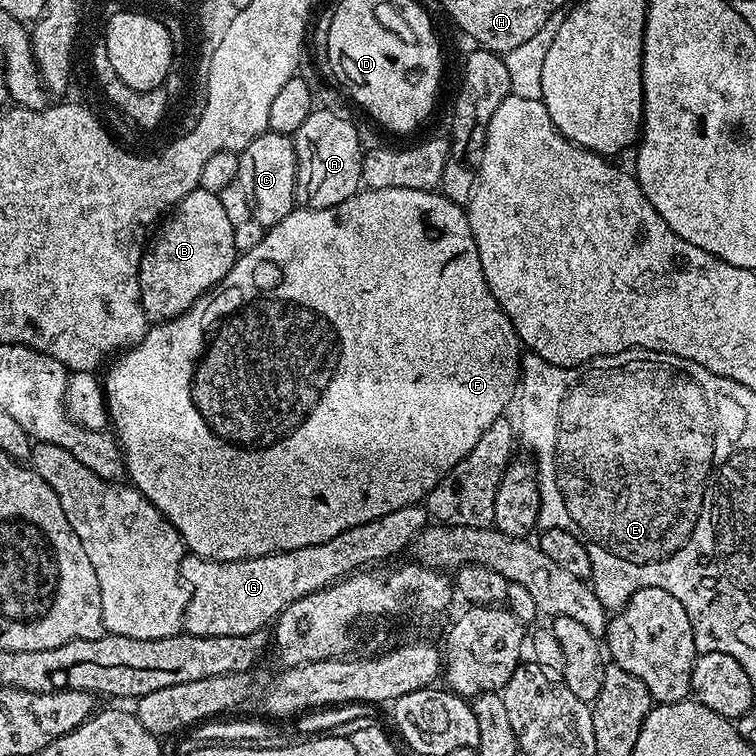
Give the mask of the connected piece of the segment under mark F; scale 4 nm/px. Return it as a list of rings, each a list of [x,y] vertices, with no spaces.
[[[370,188],[370,189],[367,189],[367,190],[361,190],[361,191],[359,191],[359,192],[357,192],[357,193],[356,193],[356,195],[355,195],[355,196],[351,196],[351,197],[350,197],[350,198],[346,198],[346,202],[338,202],[338,206],[330,206],[330,207],[329,207],[329,208],[301,208],[301,207],[297,207],[297,208],[296,208],[296,209],[295,209],[295,210],[293,210],[293,212],[291,212],[291,213],[290,213],[290,214],[289,214],[289,215],[288,215],[288,216],[287,216],[287,217],[286,217],[286,218],[282,218],[282,222],[278,222],[278,223],[277,223],[277,224],[275,224],[275,225],[274,225],[274,226],[273,226],[273,228],[269,228],[269,229],[267,229],[267,231],[265,231],[265,233],[264,233],[264,237],[263,237],[263,238],[262,238],[262,242],[260,242],[260,243],[258,243],[258,246],[255,246],[255,248],[254,248],[254,249],[252,249],[252,250],[250,250],[250,251],[249,251],[249,252],[242,252],[242,253],[239,253],[239,255],[237,255],[237,258],[236,258],[236,261],[235,261],[235,262],[234,262],[234,266],[233,266],[233,267],[232,267],[232,269],[231,269],[231,270],[230,270],[230,274],[226,274],[226,278],[225,278],[225,279],[224,279],[224,281],[223,281],[223,282],[221,282],[221,283],[220,283],[220,284],[217,284],[217,285],[216,285],[216,287],[215,287],[215,289],[214,289],[214,291],[213,291],[213,292],[212,292],[212,293],[211,293],[211,295],[209,295],[209,296],[208,296],[208,297],[207,297],[207,298],[204,298],[204,299],[199,299],[199,300],[195,300],[195,302],[194,302],[194,303],[193,303],[193,304],[192,304],[192,305],[191,305],[191,306],[190,306],[190,310],[186,310],[186,311],[185,311],[185,312],[183,312],[183,314],[181,314],[181,315],[180,315],[180,316],[175,316],[175,318],[173,318],[173,320],[165,320],[165,321],[163,321],[163,322],[156,322],[156,323],[153,323],[153,324],[152,324],[152,325],[151,325],[151,327],[149,327],[149,329],[148,329],[148,333],[146,333],[146,334],[145,334],[145,335],[144,335],[144,337],[142,337],[142,338],[141,338],[141,339],[140,339],[140,340],[139,340],[139,342],[137,342],[137,343],[136,343],[136,347],[134,347],[134,348],[130,348],[130,349],[127,349],[127,350],[124,350],[124,351],[121,351],[121,352],[120,352],[120,353],[119,353],[119,355],[117,355],[117,356],[116,356],[116,357],[115,357],[115,359],[113,359],[113,360],[112,360],[112,361],[111,361],[111,363],[109,363],[109,364],[108,364],[108,365],[107,365],[107,368],[108,368],[108,367],[109,367],[109,368],[108,368],[108,377],[107,377],[107,376],[106,376],[106,375],[105,375],[105,376],[104,376],[104,377],[103,377],[103,380],[102,380],[102,383],[103,383],[103,385],[104,385],[104,395],[105,395],[105,396],[106,396],[106,397],[107,397],[107,399],[108,399],[108,415],[109,415],[109,417],[110,417],[110,424],[111,424],[111,427],[112,427],[112,428],[113,428],[113,429],[114,429],[114,432],[115,432],[115,435],[116,435],[116,436],[117,436],[117,437],[118,437],[118,439],[119,439],[119,442],[120,442],[120,447],[121,447],[121,449],[122,449],[122,451],[123,451],[123,454],[124,454],[124,466],[125,466],[125,469],[126,469],[126,476],[127,476],[127,479],[129,479],[129,478],[130,478],[130,479],[132,479],[132,480],[129,480],[129,481],[130,481],[130,484],[131,484],[131,487],[133,487],[133,488],[136,488],[136,489],[138,489],[138,491],[139,491],[139,492],[141,492],[141,493],[142,493],[142,494],[143,494],[143,496],[145,496],[145,498],[147,498],[147,499],[148,499],[148,502],[149,502],[149,504],[153,504],[153,506],[154,506],[154,507],[155,507],[155,508],[156,508],[156,509],[158,509],[158,510],[159,510],[159,512],[161,512],[161,514],[163,514],[163,516],[165,516],[165,517],[166,517],[166,519],[168,519],[168,520],[169,520],[169,521],[170,521],[170,523],[172,523],[172,524],[173,524],[173,526],[175,526],[175,528],[177,528],[177,530],[178,530],[178,531],[180,531],[180,537],[182,537],[182,538],[183,538],[183,540],[184,540],[184,546],[185,546],[185,549],[187,549],[187,551],[188,551],[188,552],[189,552],[189,553],[191,553],[191,555],[194,555],[194,556],[202,556],[202,557],[204,557],[204,558],[206,558],[206,559],[207,559],[207,560],[245,560],[245,559],[246,559],[246,558],[258,558],[258,557],[259,557],[259,556],[265,556],[265,555],[266,555],[266,554],[274,554],[274,553],[275,553],[275,552],[289,552],[289,551],[290,551],[290,550],[302,550],[302,546],[318,546],[318,545],[319,545],[319,544],[321,544],[321,543],[322,543],[322,542],[330,542],[330,538],[338,538],[338,534],[342,534],[342,530],[350,530],[350,529],[351,529],[351,528],[353,528],[353,527],[354,527],[354,526],[362,526],[362,522],[374,522],[374,521],[375,521],[375,520],[377,520],[377,519],[378,519],[378,518],[382,518],[382,517],[383,517],[383,516],[385,516],[385,515],[386,515],[386,514],[390,514],[390,510],[402,510],[402,506],[410,506],[410,505],[411,505],[411,504],[420,504],[420,503],[421,503],[421,501],[423,501],[423,500],[424,500],[424,499],[425,499],[425,497],[427,497],[427,494],[428,494],[428,492],[429,492],[429,491],[430,491],[430,490],[434,490],[434,486],[435,486],[435,485],[436,485],[436,484],[437,484],[437,482],[438,482],[438,481],[439,481],[439,480],[440,480],[440,479],[441,479],[441,478],[443,478],[443,477],[444,477],[444,475],[446,475],[446,474],[447,474],[447,473],[448,473],[448,472],[449,472],[449,470],[450,470],[450,469],[451,469],[451,468],[453,468],[453,467],[454,467],[454,466],[458,466],[458,462],[459,462],[459,461],[460,461],[460,460],[461,460],[461,459],[462,459],[462,458],[466,458],[466,454],[470,454],[470,450],[474,450],[474,446],[478,446],[478,438],[482,438],[482,434],[486,434],[486,430],[490,430],[490,426],[494,426],[494,422],[495,422],[495,421],[496,421],[496,419],[498,419],[498,417],[500,417],[500,416],[502,416],[502,415],[505,415],[505,413],[507,413],[507,412],[508,412],[508,411],[509,411],[509,410],[508,410],[508,409],[507,409],[507,408],[508,408],[508,403],[510,403],[510,402],[511,402],[511,400],[512,400],[512,403],[513,403],[513,400],[514,400],[514,397],[515,397],[515,396],[516,396],[516,395],[517,395],[517,392],[518,392],[518,381],[519,381],[519,379],[520,379],[520,361],[521,361],[521,359],[522,359],[522,345],[521,345],[521,343],[520,343],[520,340],[519,340],[519,338],[518,338],[518,337],[516,337],[516,331],[515,331],[515,330],[514,330],[514,326],[513,326],[513,325],[512,325],[512,323],[511,323],[511,322],[510,322],[510,318],[509,318],[509,317],[508,317],[508,315],[507,315],[507,314],[506,314],[506,313],[504,313],[504,311],[503,311],[503,310],[502,310],[502,306],[498,306],[498,302],[497,302],[497,301],[496,301],[496,299],[495,299],[495,298],[494,298],[494,294],[490,294],[490,286],[489,286],[489,285],[488,285],[488,283],[487,283],[487,282],[486,282],[486,278],[485,278],[485,277],[484,277],[484,271],[483,271],[483,270],[482,270],[482,258],[478,258],[478,246],[477,246],[477,245],[476,245],[476,243],[475,243],[475,242],[474,242],[474,234],[473,234],[473,233],[472,233],[472,231],[471,231],[471,230],[470,230],[470,222],[469,222],[469,221],[468,221],[468,213],[467,213],[467,211],[465,211],[465,209],[464,209],[464,208],[463,208],[463,207],[461,207],[461,205],[459,205],[459,204],[455,204],[455,203],[454,203],[454,202],[450,202],[450,201],[449,201],[449,200],[447,200],[447,198],[446,198],[446,197],[445,197],[445,196],[444,196],[444,195],[442,195],[442,194],[441,194],[441,193],[440,193],[440,192],[439,192],[439,191],[436,191],[436,190],[433,190],[433,191],[431,191],[431,192],[427,192],[427,191],[426,191],[426,190],[406,190],[406,189],[405,189],[405,188],[391,188],[391,189],[390,189],[390,190],[378,190],[378,189],[377,189],[377,188]]]

